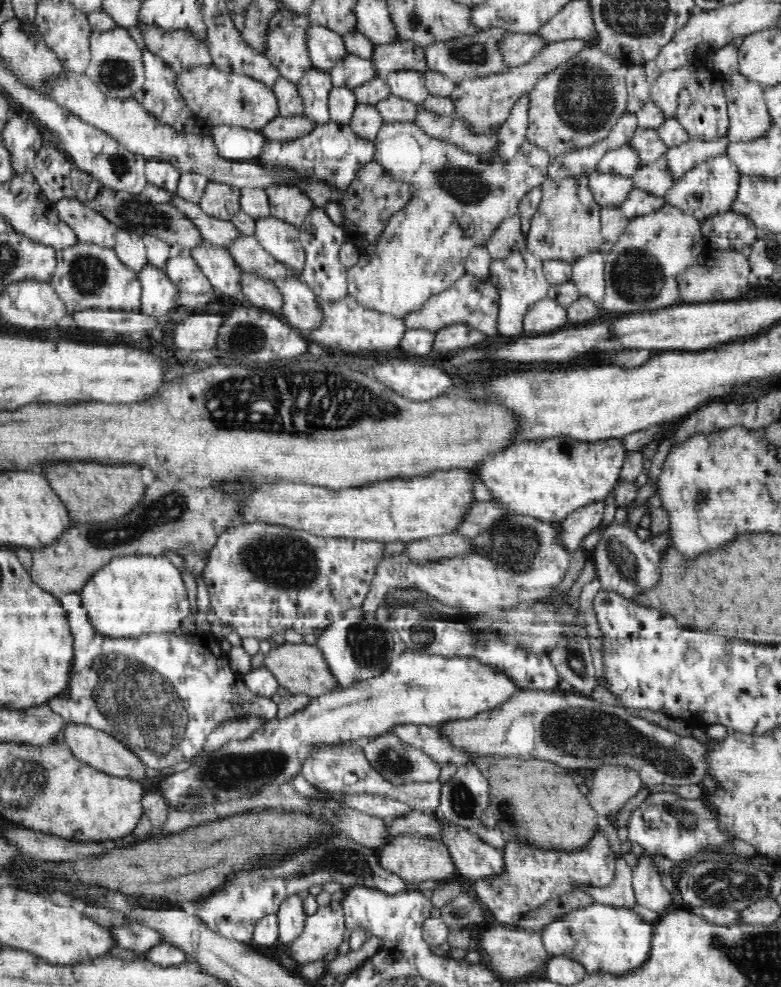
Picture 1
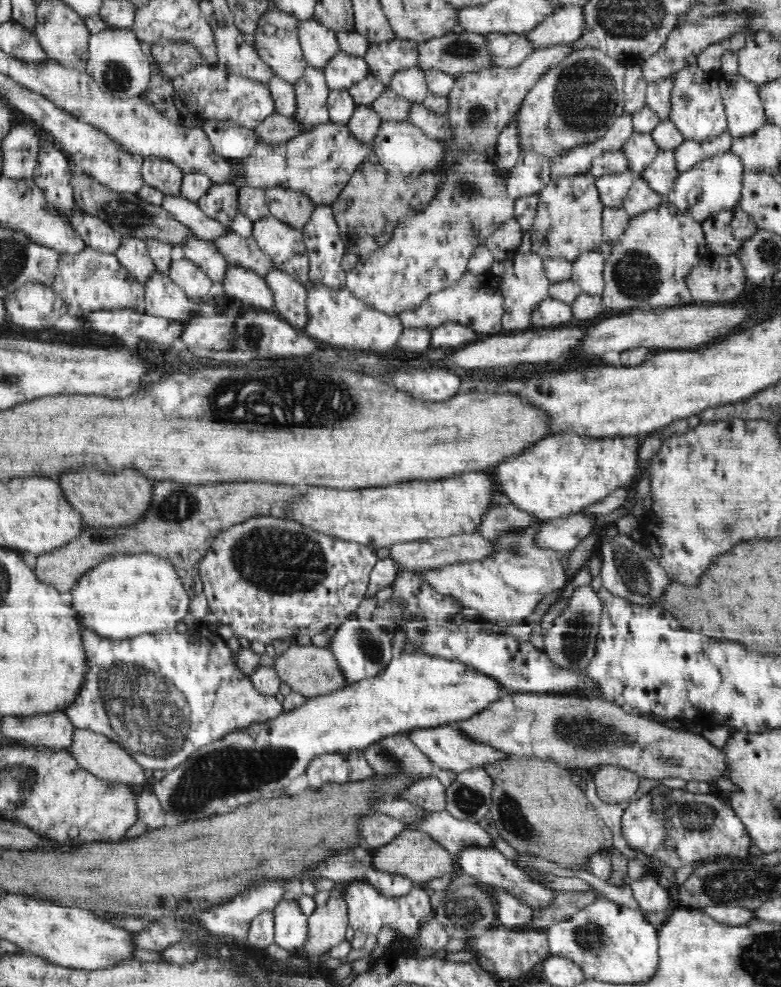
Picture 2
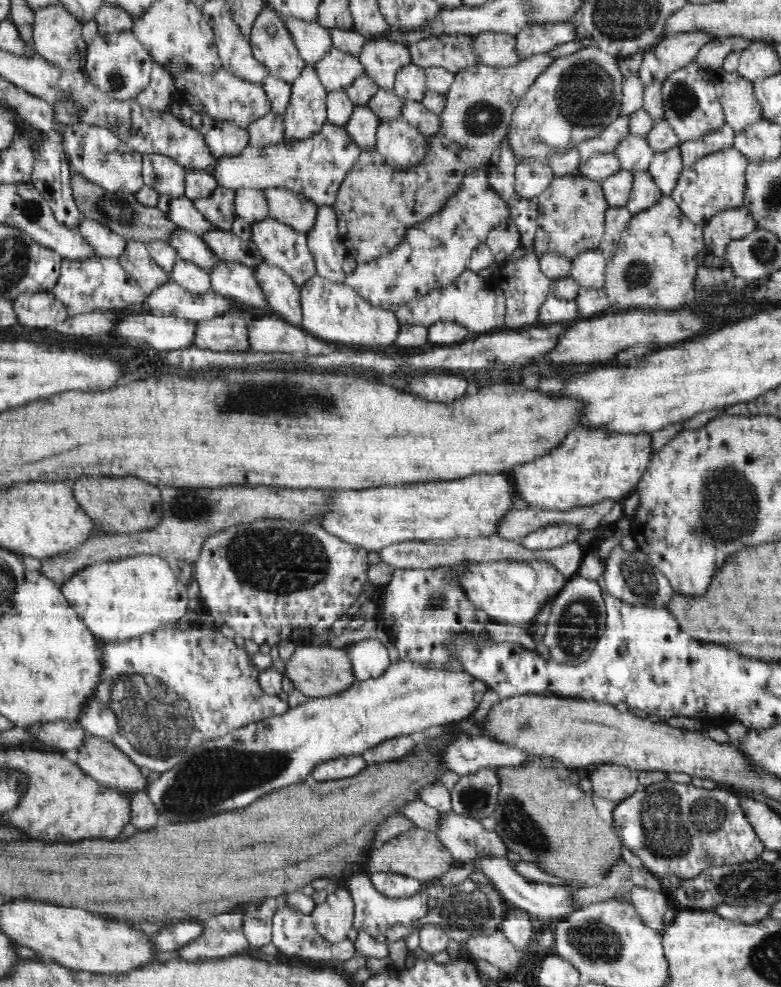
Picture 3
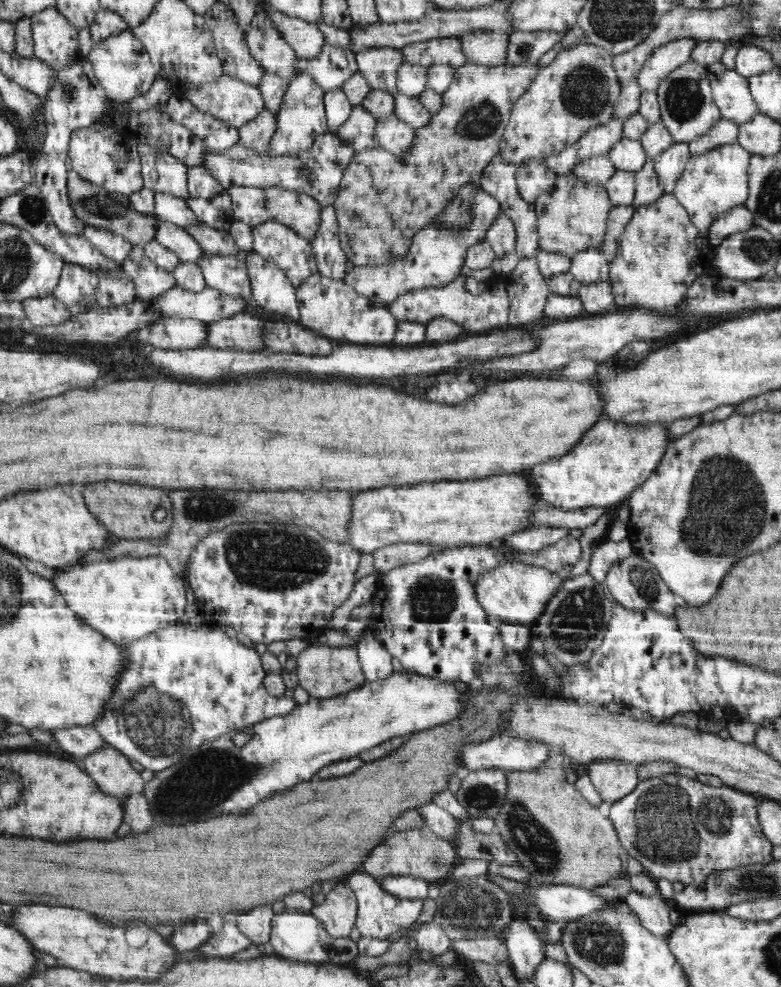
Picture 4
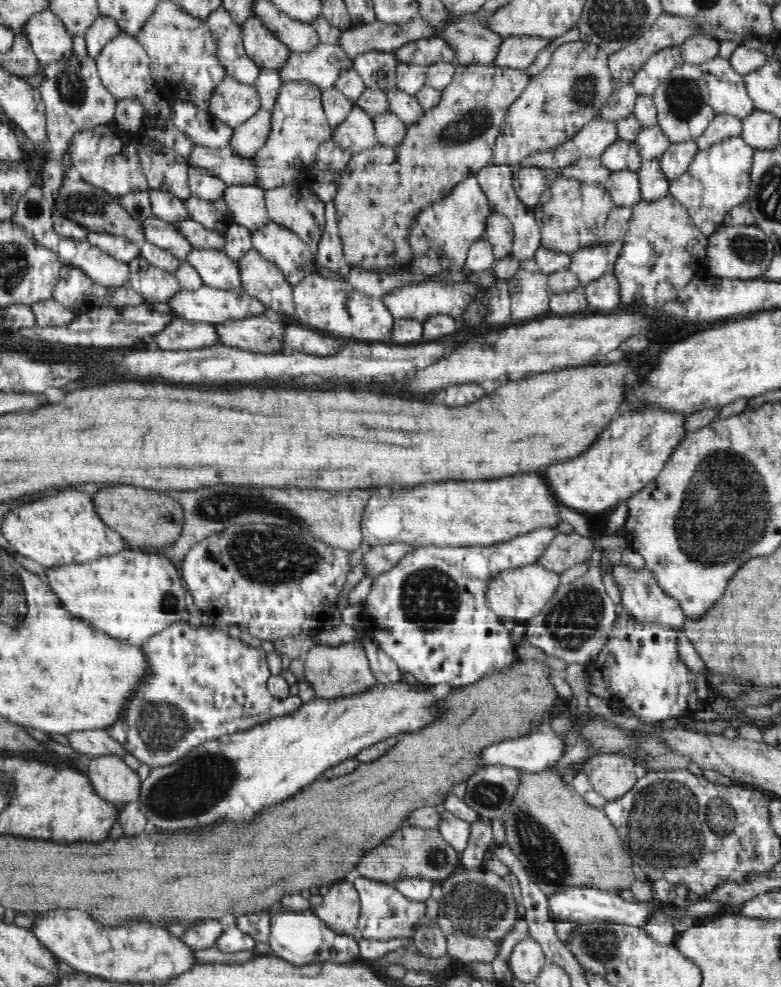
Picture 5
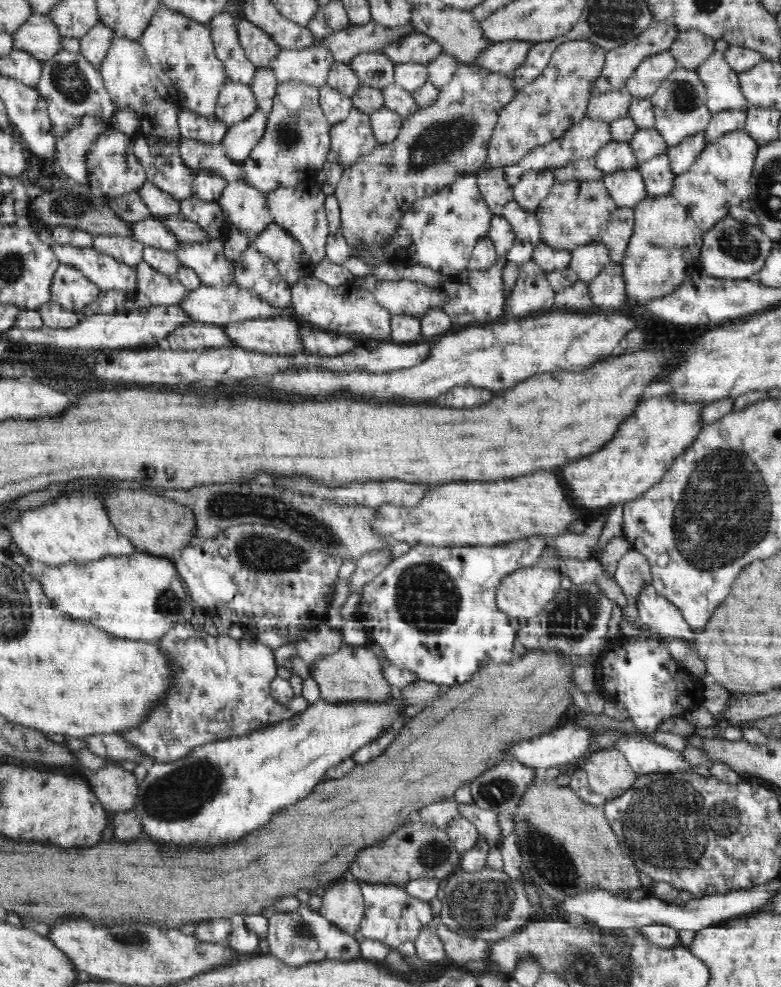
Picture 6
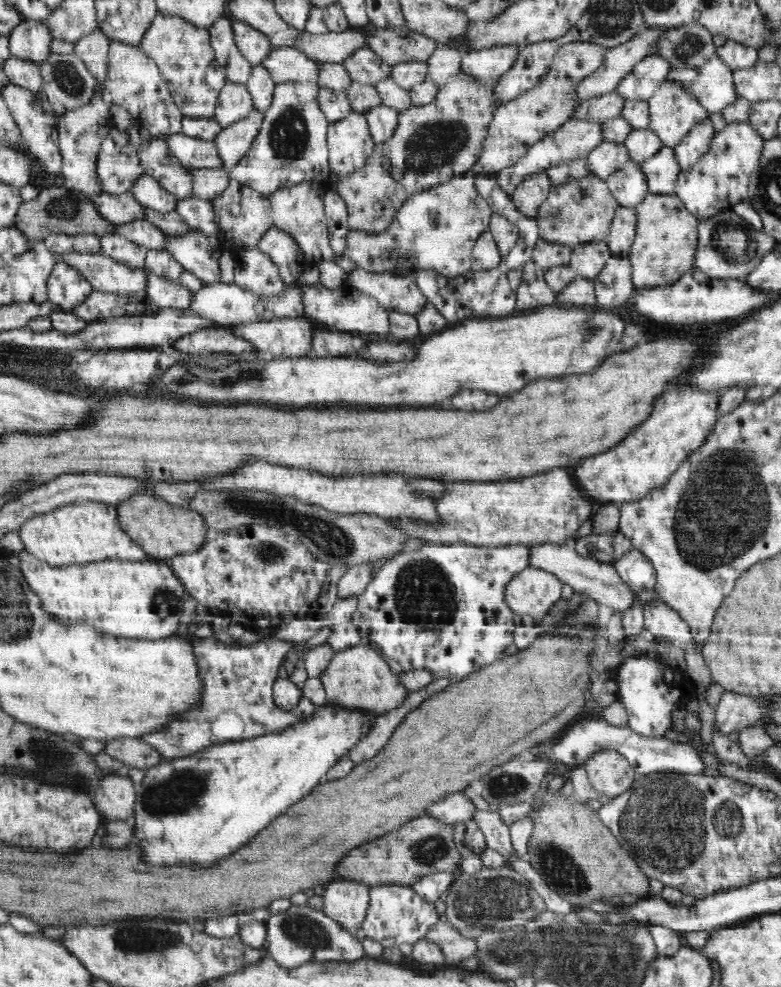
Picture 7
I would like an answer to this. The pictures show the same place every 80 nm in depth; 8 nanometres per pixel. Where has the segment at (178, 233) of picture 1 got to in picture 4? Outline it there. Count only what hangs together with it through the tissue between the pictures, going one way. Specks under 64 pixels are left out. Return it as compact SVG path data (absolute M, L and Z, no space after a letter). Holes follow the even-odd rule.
M69 171L67 179L68 197L74 215L78 217L86 226L100 227L107 231L112 231L123 236L133 245L145 246L150 241L154 241L154 222L158 219L154 214L148 215L140 213L132 207L128 195L107 191L104 187L98 187L82 177L75 171Z

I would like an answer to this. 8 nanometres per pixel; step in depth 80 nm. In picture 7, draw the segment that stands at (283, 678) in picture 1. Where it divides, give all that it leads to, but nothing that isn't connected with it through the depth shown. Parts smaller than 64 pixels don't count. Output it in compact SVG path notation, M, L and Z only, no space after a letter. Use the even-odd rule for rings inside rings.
M367 644L338 651L319 676L322 681L328 704L340 704L348 709L356 709L382 715L404 702L406 694L411 691L405 688L400 677L392 673L379 653Z

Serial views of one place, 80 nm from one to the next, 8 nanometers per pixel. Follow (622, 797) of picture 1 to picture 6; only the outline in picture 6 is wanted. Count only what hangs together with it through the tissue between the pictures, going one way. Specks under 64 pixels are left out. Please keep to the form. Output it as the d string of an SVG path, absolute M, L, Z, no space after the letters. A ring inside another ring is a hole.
M616 748L592 752L581 768L587 773L592 791L606 801L619 798L637 781L637 774L622 751Z

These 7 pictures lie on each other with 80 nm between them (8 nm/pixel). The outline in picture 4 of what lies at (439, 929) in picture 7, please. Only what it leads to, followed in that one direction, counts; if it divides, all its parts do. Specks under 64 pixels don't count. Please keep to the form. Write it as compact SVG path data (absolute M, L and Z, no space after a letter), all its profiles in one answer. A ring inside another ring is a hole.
M502 937L490 938L460 938L451 943L451 948L457 956L472 961L487 962L496 965L508 962L510 953Z

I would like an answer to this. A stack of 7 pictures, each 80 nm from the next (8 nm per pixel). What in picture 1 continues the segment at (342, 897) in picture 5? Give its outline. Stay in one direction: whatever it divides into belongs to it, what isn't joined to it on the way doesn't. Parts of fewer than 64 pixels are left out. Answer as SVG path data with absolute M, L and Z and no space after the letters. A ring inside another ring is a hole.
M330 901L328 906L318 908L313 916L307 916L305 927L301 932L300 938L288 946L287 953L298 964L303 966L308 962L316 962L326 958L326 954L339 948L339 945L344 940L344 930L346 926L344 917L344 910L341 901Z

